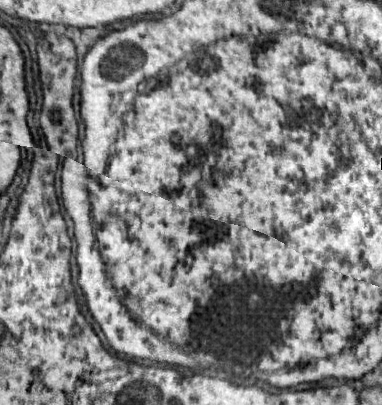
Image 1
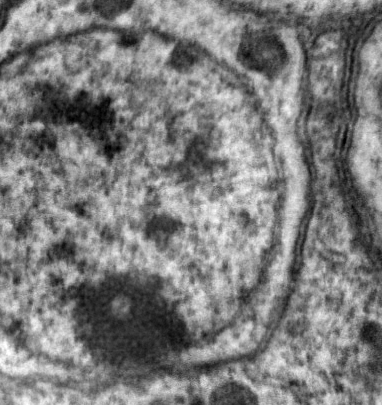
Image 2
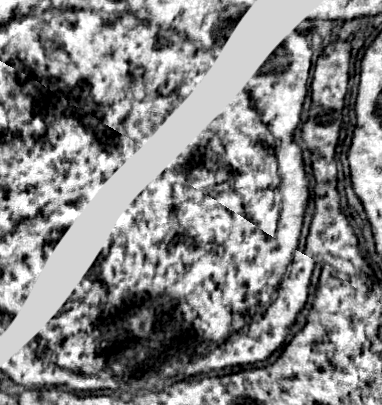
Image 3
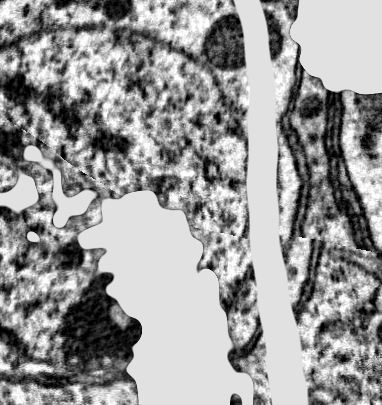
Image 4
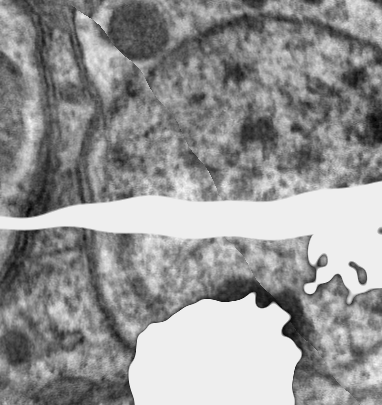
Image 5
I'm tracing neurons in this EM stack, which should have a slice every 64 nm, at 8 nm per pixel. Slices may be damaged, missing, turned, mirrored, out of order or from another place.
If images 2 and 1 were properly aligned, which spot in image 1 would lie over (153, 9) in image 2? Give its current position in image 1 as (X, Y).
(237, 12)

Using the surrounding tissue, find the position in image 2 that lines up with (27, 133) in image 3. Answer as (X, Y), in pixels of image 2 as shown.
(26, 133)

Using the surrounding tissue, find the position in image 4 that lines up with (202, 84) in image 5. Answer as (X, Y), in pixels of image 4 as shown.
(165, 95)

